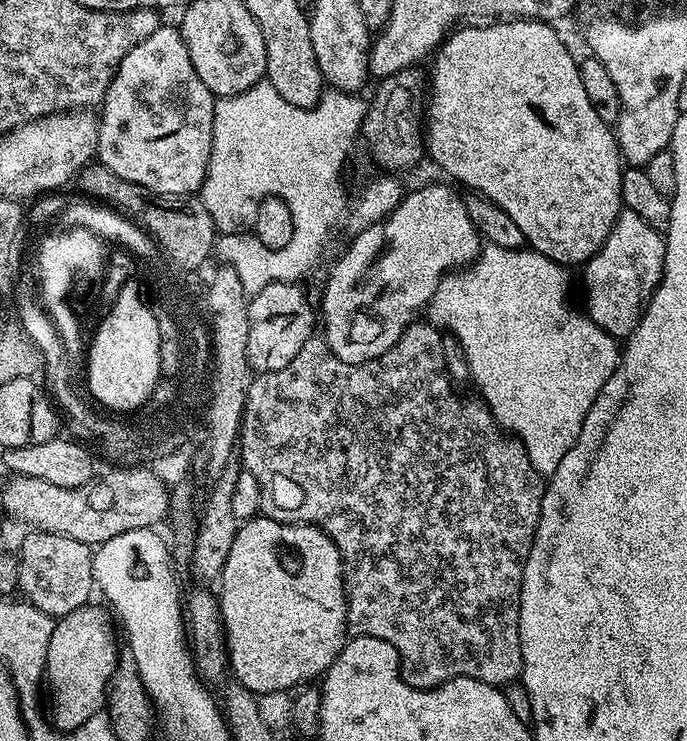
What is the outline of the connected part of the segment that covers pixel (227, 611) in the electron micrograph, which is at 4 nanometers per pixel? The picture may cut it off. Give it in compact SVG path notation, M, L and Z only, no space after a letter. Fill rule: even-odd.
M263 514L243 521L218 586L227 667L246 690L263 694L299 689L315 676L323 677L344 649L349 635L344 563L338 546L321 528L283 524Z

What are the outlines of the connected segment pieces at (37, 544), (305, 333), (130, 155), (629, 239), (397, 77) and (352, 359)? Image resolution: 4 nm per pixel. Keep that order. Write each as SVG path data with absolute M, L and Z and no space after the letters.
M57 532L27 533L29 536L20 544L20 587L23 599L53 618L70 614L83 608L94 596L92 583L92 553L87 544L74 538L66 538Z
M274 281L262 290L258 290L248 302L248 321L250 322L250 338L248 339L248 364L253 373L277 372L282 366L290 366L294 362L294 354L306 346L306 342L313 339L312 327L317 327L318 316L312 313L312 304L306 293L300 289L299 283L284 283Z
M162 26L154 30L152 40L156 44L156 64L143 64L137 58L125 60L112 85L104 93L104 113L98 116L98 160L114 170L118 178L126 178L126 182L134 182L163 196L188 198L199 193L208 173L216 100L206 82L198 78L198 70L194 70L194 62L190 62L190 54L186 50L186 42L180 37L179 27Z
M621 210L606 242L583 265L584 272L584 300L588 303L586 315L594 321L599 328L606 330L617 338L627 338L638 326L645 307L652 299L652 293L660 285L660 276L664 272L664 242L665 237L655 232L650 225L642 222L638 214Z
M413 66L383 77L376 97L368 104L368 115L364 117L363 143L368 143L373 158L384 167L381 169L392 174L414 167L426 156L426 136L422 131L422 121L426 116L426 76L420 70Z
M428 184L425 188L416 188L408 197L401 199L397 203L395 210L384 219L372 224L369 228L359 229L355 233L356 237L352 240L352 245L345 250L340 256L340 261L332 268L332 273L328 276L328 285L324 288L324 316L322 312L322 328L324 324L323 339L328 341L328 348L335 356L342 358L342 362L347 364L361 364L367 360L378 358L382 354L386 354L386 350L390 350L390 346L394 346L394 342L398 342L398 338L402 338L402 334L417 319L416 316L420 311L427 309L432 302L432 295L438 290L441 280L444 279L446 273L455 272L463 269L465 266L471 265L476 257L480 254L482 247L482 237L477 232L474 222L470 222L470 214L464 205L464 196L456 193L455 187L444 184Z

